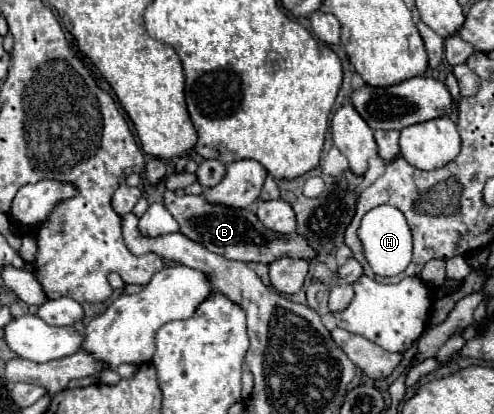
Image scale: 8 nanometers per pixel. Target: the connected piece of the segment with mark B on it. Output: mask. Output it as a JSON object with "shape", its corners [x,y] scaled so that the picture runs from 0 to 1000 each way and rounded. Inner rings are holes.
{"shape":[[[348,461],[332,466],[332,495],[348,514],[348,524],[364,543],[364,563],[397,587],[409,587],[421,606],[449,616],[457,626],[494,630],[494,635],[555,635],[567,621],[603,621],[603,626],[636,626],[636,601],[619,587],[619,572],[607,563],[571,568],[538,553],[530,534],[506,505],[474,505],[449,500],[445,490],[425,490],[405,471],[372,471],[356,476]]]}

